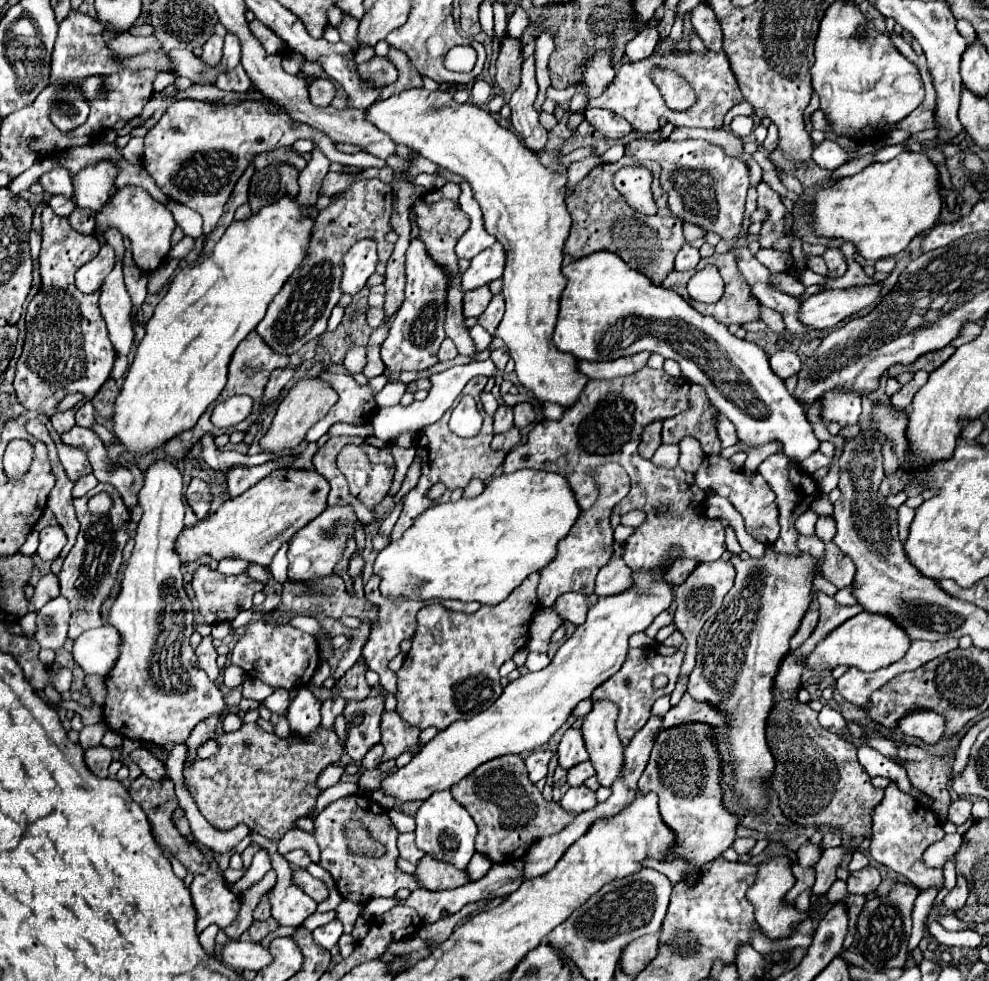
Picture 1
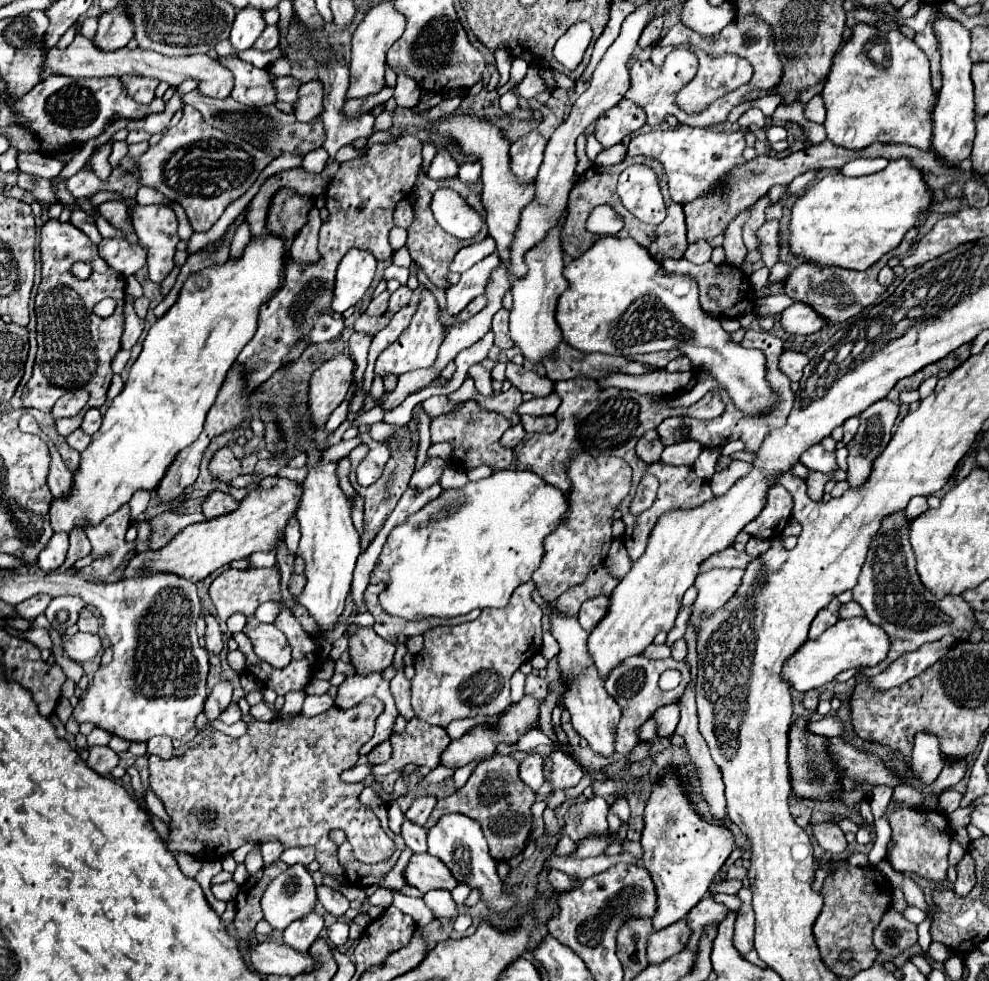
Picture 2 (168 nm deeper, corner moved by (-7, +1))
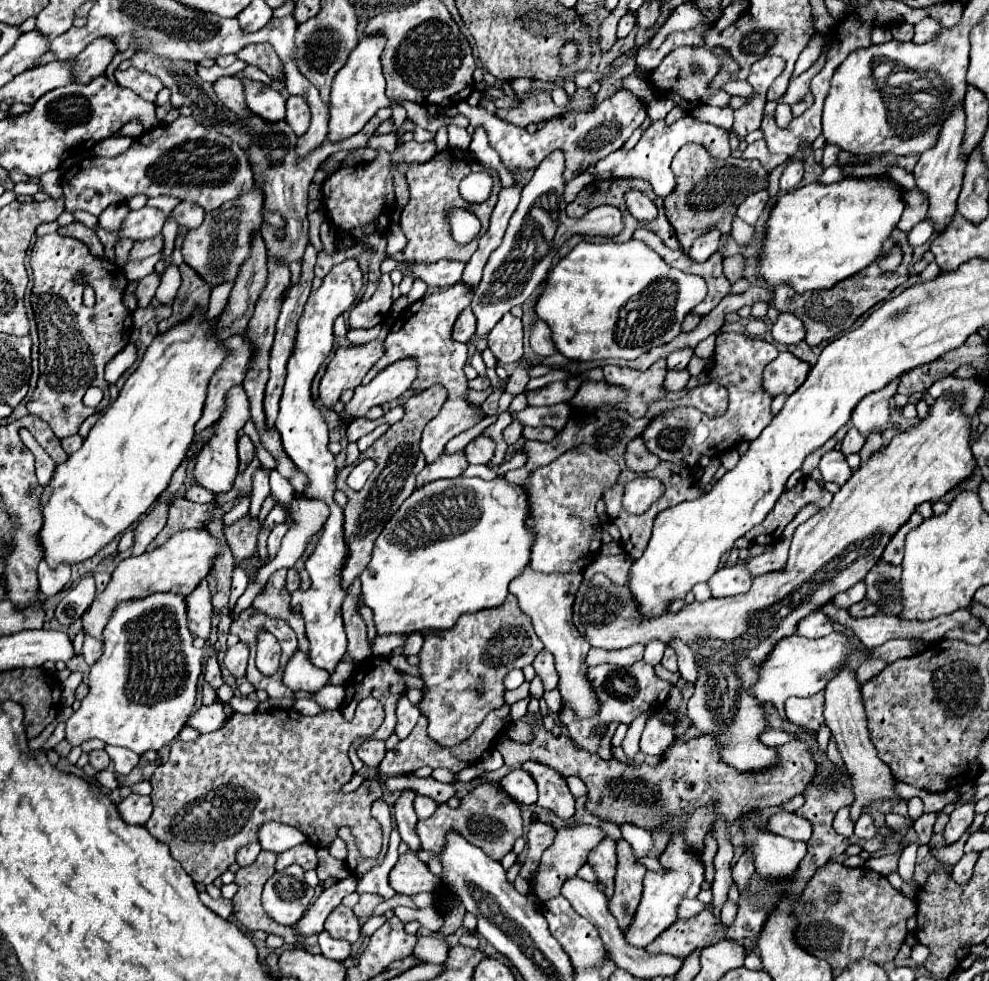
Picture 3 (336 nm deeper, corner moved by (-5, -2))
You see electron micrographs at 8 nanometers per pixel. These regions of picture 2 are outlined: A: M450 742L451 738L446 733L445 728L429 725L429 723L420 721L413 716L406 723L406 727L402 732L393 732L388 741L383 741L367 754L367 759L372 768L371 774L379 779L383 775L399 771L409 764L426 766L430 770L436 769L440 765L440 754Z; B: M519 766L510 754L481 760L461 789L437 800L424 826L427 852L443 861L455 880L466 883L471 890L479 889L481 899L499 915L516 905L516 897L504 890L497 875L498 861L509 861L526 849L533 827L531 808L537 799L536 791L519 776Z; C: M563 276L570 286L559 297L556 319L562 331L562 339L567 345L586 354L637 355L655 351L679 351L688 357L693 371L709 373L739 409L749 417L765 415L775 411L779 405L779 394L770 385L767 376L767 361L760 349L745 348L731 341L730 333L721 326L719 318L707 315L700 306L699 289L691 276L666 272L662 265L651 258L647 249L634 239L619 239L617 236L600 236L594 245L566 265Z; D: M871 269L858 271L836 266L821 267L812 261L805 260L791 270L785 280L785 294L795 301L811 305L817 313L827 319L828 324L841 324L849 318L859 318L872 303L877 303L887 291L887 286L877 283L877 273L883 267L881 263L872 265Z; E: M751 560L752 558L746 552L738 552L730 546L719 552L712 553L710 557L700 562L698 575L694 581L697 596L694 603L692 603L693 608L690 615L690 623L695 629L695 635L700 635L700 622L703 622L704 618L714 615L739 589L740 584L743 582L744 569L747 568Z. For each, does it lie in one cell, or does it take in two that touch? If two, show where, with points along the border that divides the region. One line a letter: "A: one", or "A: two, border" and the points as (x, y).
A: two, border (388, 741), (391, 746), (390, 757), (371, 767)
B: two, border (426, 830), (447, 812), (465, 814), (480, 824), (489, 853), (497, 862)
C: one
D: one
E: two, border (743, 570), (739, 567), (716, 567), (698, 574)

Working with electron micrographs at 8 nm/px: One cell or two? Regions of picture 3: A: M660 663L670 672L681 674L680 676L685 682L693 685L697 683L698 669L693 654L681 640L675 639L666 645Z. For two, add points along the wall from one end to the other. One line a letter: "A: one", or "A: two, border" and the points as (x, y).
A: two, border (668, 644), (677, 655), (677, 673)

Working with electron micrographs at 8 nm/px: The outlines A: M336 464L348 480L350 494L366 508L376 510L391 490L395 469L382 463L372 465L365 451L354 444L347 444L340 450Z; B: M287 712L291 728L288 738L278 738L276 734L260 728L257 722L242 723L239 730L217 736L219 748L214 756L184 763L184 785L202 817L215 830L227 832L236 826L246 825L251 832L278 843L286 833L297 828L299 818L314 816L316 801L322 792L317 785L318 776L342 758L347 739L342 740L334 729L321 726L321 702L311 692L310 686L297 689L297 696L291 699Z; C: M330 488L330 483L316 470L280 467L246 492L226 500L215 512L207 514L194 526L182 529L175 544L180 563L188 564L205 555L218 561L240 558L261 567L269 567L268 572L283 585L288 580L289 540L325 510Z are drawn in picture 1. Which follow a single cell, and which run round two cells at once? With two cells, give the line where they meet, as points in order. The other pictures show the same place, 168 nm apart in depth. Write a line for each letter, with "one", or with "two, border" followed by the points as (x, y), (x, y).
A: one
B: two, border (320, 724), (313, 732), (306, 736), (296, 733), (291, 734)
C: two, border (288, 543), (285, 542), (277, 550), (269, 566)

